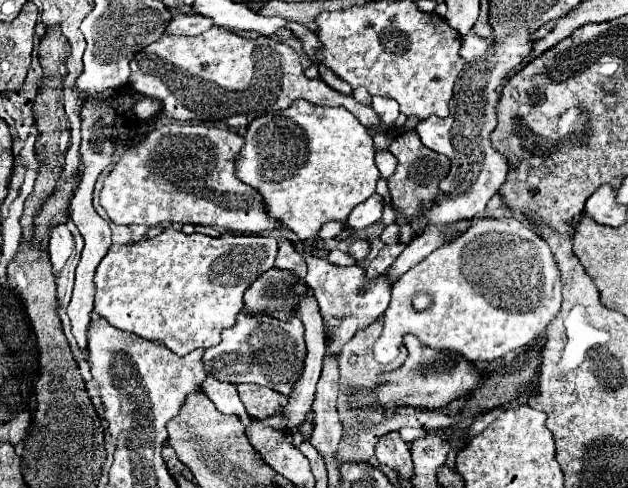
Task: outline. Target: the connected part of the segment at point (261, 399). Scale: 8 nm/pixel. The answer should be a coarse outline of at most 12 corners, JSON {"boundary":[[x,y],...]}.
{"boundary":[[238,385],[252,419],[278,415],[288,397],[260,385]]}

